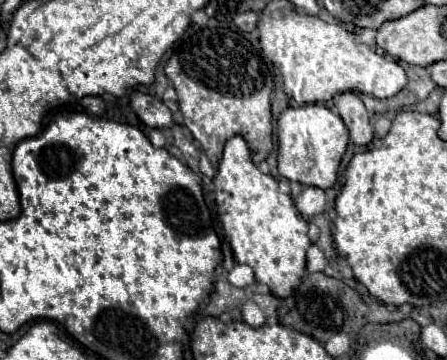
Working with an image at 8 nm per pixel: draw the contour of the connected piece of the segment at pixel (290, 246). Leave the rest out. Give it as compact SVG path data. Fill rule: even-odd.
M234 136L226 142L214 176L214 192L218 216L236 262L248 264L254 270L256 282L266 284L276 298L290 296L306 272L306 250L312 244L308 238L308 222L292 198L278 192L278 182L252 164L250 150L242 136Z

